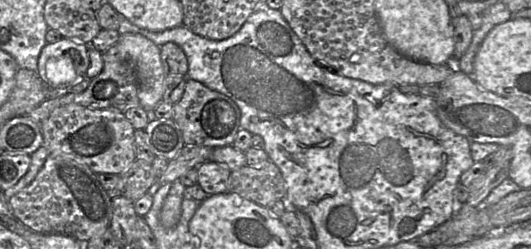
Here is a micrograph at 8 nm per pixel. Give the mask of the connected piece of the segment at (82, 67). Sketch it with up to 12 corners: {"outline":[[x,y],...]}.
{"outline":[[47,43],[37,73],[50,89],[71,89],[89,67],[89,44]]}

